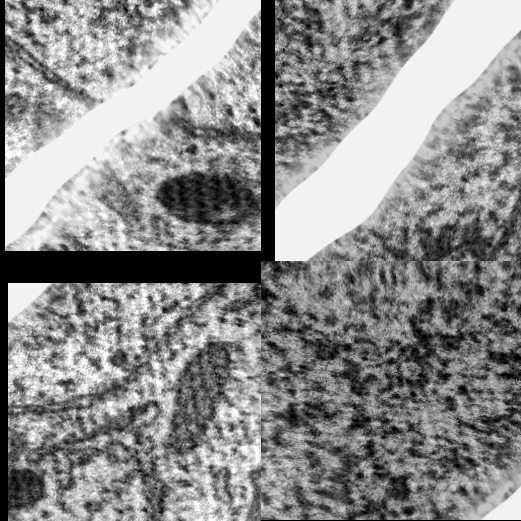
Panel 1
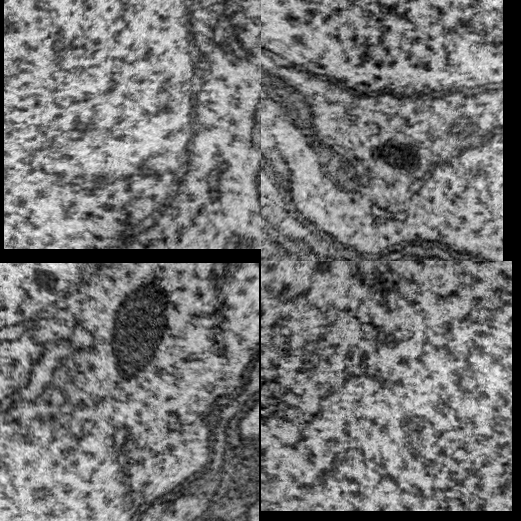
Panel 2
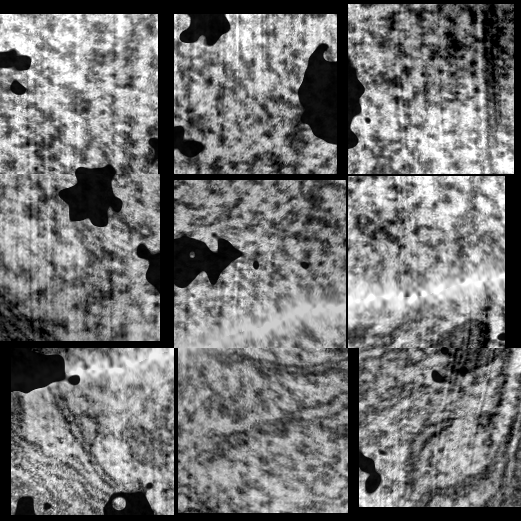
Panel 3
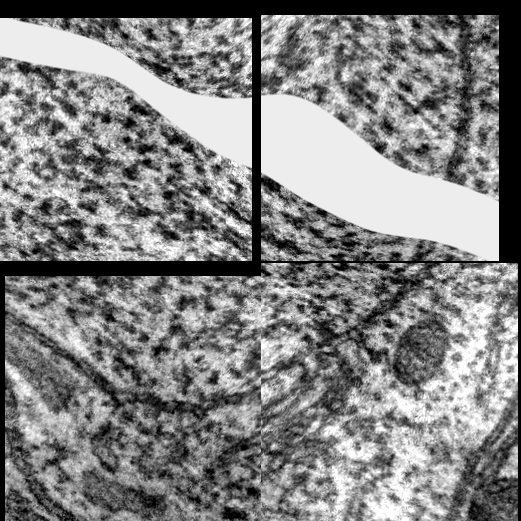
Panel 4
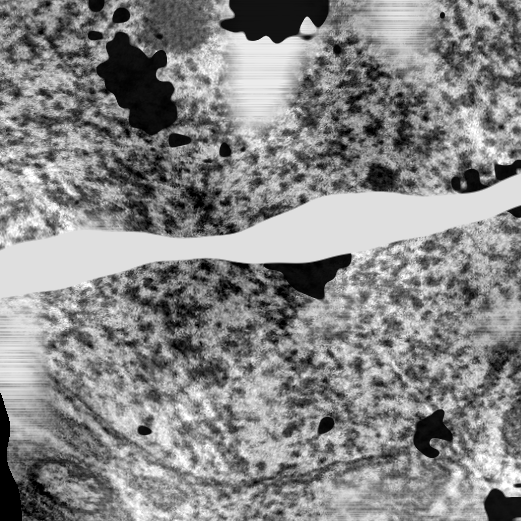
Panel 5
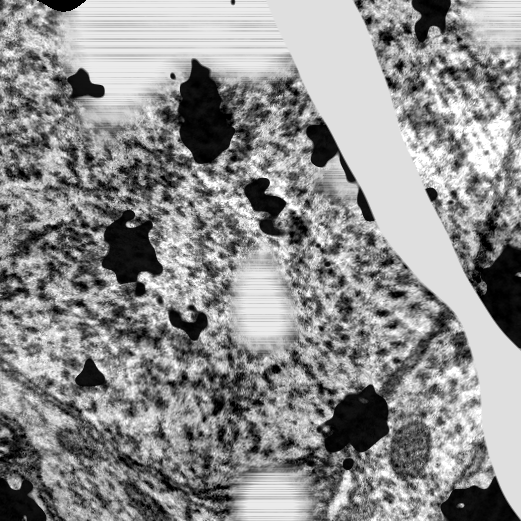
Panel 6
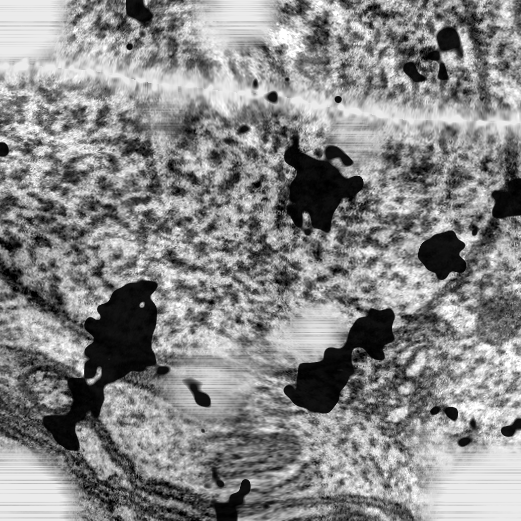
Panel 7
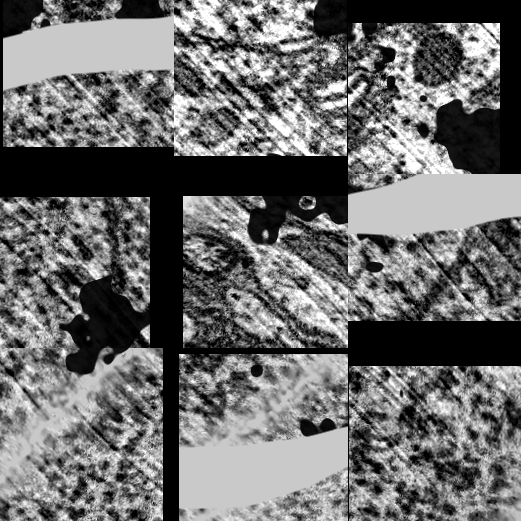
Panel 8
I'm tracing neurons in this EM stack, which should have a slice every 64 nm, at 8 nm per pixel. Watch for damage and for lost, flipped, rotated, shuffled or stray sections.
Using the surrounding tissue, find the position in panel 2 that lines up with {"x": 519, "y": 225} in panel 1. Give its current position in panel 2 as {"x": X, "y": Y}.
{"x": 197, "y": 155}

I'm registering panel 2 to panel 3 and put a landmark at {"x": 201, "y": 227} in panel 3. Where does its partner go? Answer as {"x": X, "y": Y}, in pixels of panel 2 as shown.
{"x": 413, "y": 434}

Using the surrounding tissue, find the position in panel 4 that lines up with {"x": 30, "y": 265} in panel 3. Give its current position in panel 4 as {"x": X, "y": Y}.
{"x": 23, "y": 288}

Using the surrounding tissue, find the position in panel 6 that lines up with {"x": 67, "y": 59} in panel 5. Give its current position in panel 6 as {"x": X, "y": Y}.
{"x": 0, "y": 49}

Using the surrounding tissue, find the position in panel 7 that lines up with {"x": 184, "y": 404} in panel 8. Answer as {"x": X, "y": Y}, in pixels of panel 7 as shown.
{"x": 46, "y": 226}

